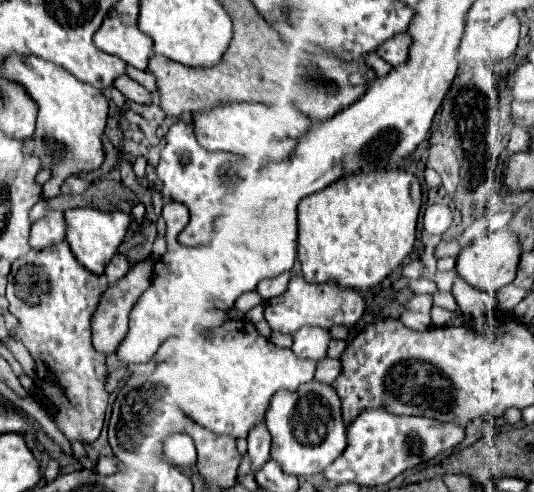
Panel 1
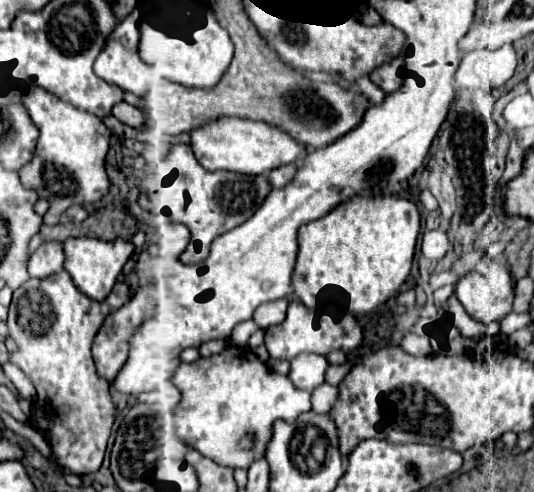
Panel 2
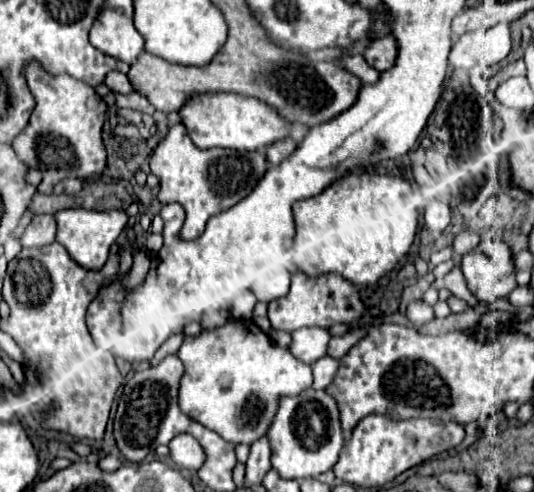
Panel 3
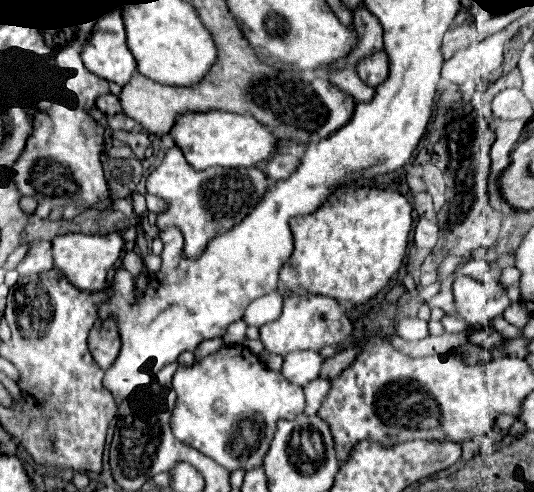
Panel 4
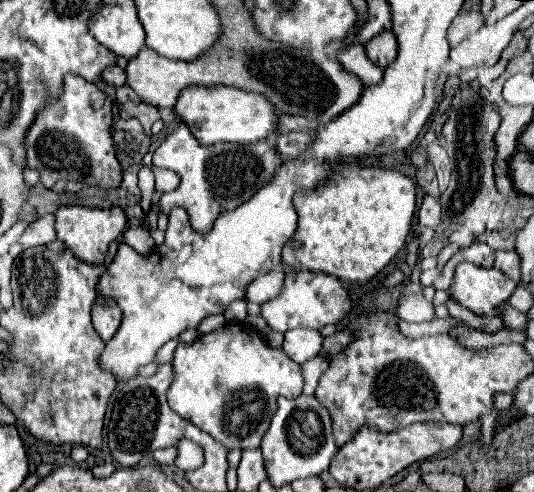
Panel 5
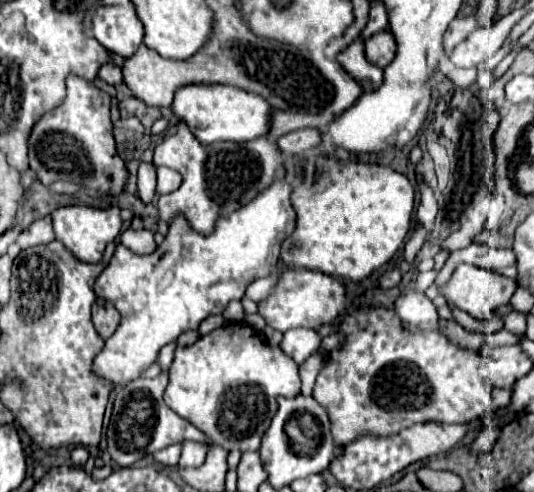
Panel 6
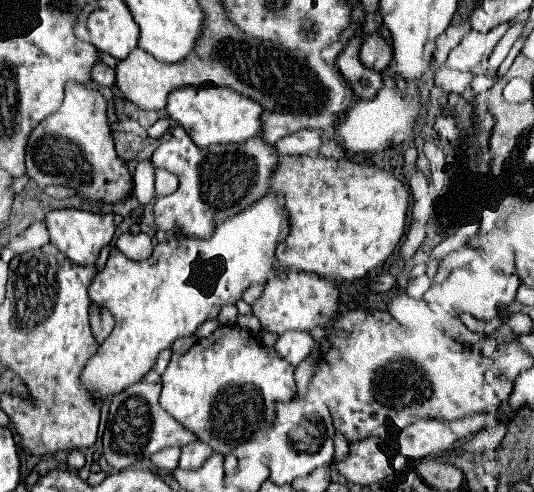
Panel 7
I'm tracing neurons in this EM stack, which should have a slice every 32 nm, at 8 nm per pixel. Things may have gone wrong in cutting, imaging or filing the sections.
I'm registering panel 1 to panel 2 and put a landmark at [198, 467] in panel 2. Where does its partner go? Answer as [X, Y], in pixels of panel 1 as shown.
[199, 439]

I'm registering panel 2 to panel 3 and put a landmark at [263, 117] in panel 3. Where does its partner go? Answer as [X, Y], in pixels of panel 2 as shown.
[268, 138]

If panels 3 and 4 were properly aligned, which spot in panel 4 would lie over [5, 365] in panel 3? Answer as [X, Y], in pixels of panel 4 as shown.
[9, 391]

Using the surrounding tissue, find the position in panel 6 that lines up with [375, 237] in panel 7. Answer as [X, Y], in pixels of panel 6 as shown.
[378, 234]

